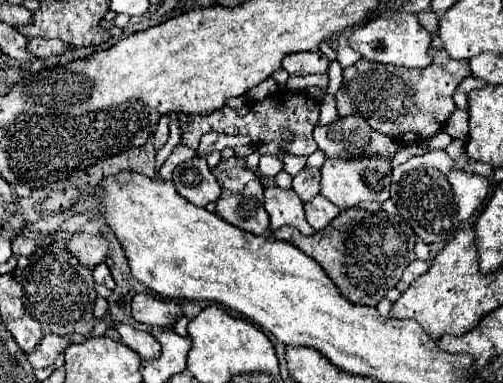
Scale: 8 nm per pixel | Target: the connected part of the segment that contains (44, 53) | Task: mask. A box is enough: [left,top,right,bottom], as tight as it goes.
[28,38,72,58]

